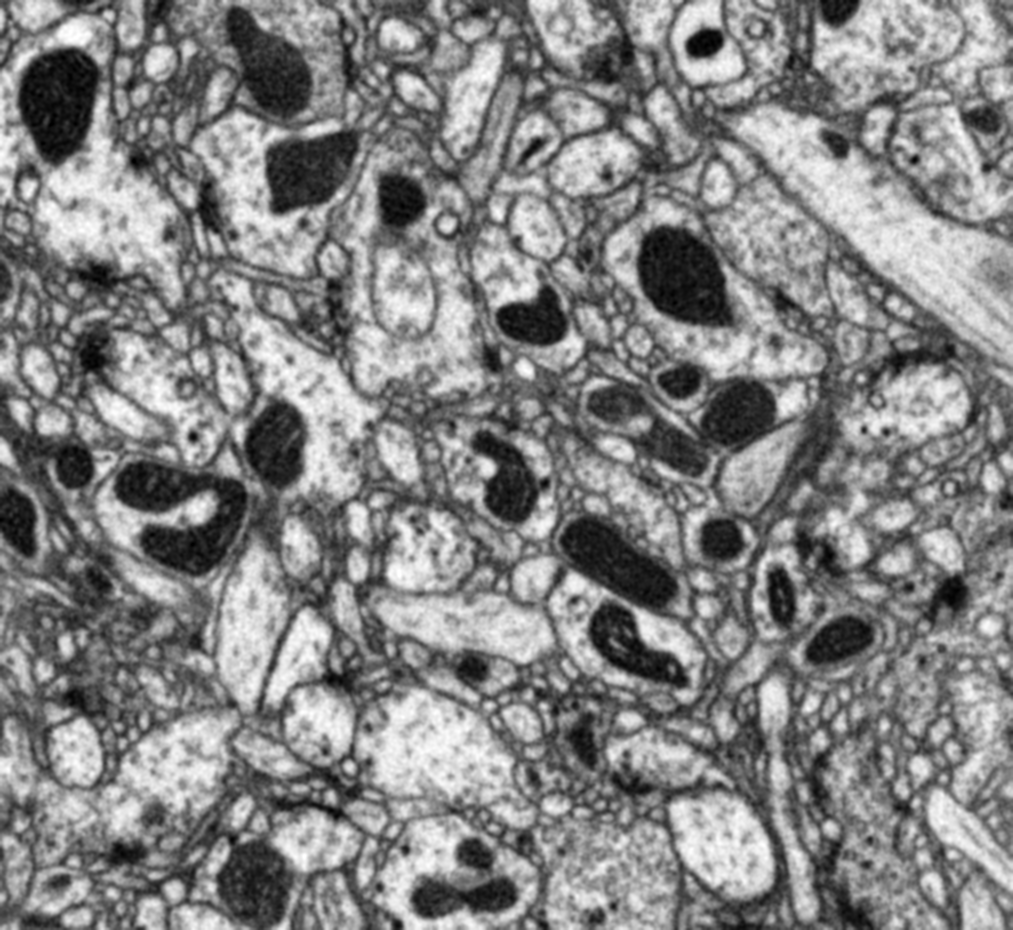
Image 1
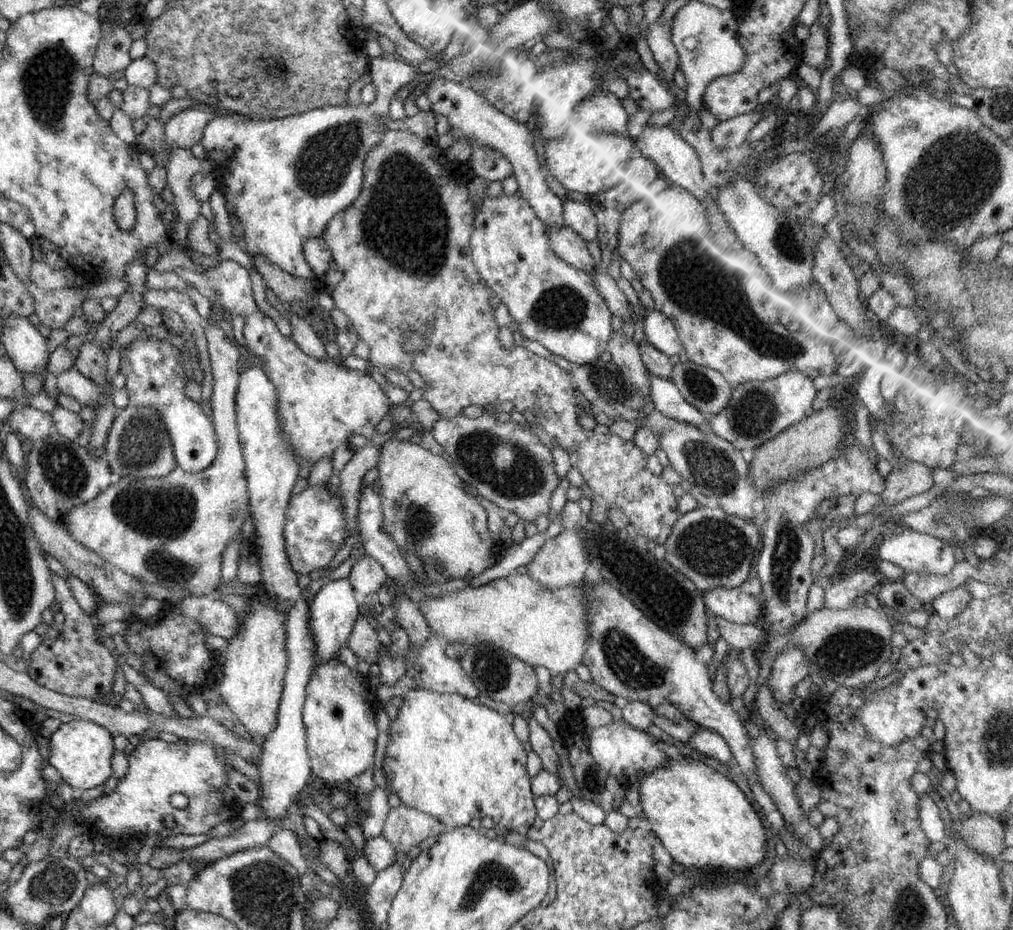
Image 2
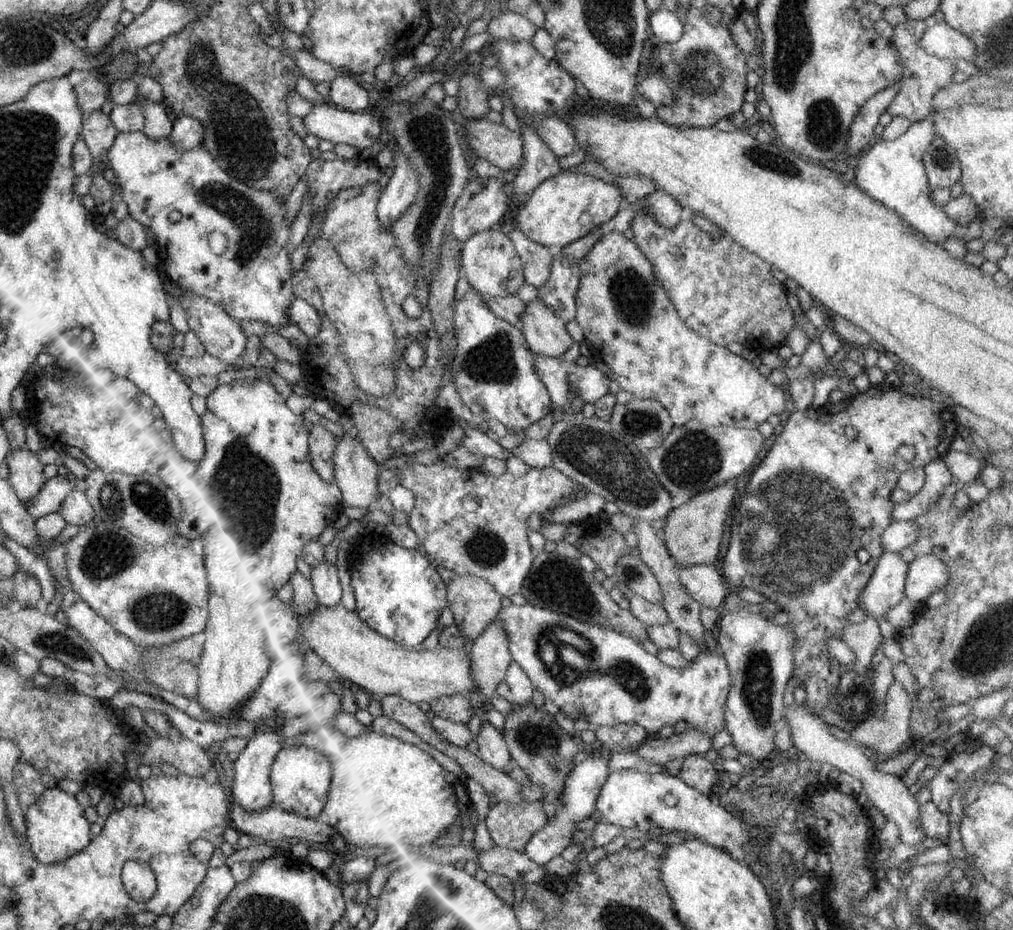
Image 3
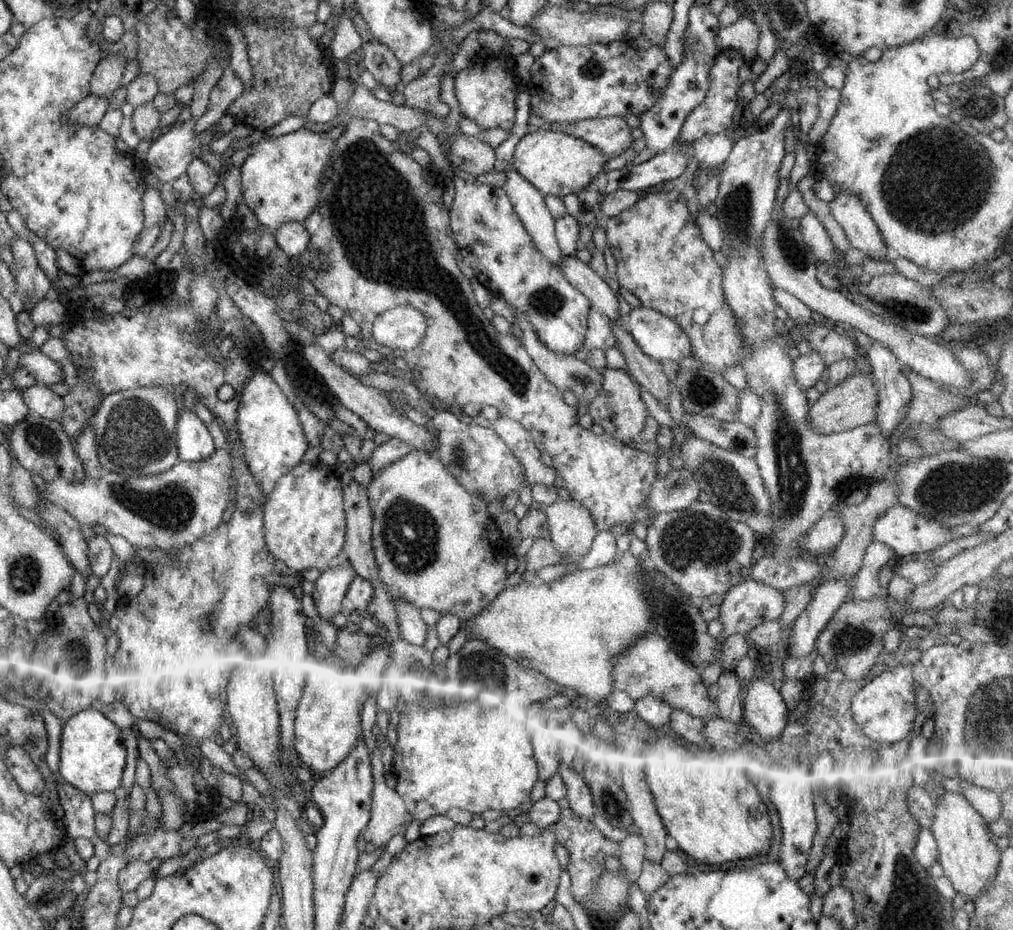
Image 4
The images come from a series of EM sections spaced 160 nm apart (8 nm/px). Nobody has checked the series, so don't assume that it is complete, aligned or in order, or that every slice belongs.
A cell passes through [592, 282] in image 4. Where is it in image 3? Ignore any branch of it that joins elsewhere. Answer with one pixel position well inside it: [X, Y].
[492, 268]

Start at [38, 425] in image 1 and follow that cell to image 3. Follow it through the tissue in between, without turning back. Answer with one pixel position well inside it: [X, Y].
[49, 500]

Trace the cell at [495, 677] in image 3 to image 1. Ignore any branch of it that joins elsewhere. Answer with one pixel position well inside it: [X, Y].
[532, 580]

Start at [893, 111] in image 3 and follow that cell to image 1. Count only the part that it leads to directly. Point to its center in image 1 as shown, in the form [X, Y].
[989, 40]

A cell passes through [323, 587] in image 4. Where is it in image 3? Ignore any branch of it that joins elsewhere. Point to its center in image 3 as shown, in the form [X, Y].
[253, 791]

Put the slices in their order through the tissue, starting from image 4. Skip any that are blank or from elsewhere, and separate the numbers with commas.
4, 2, 1, 3

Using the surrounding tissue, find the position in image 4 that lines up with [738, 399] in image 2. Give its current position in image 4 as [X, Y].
[727, 394]

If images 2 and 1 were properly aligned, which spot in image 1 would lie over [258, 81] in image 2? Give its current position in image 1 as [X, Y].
[256, 87]

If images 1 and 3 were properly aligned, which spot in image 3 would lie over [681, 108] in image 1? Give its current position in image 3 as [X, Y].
[639, 149]

